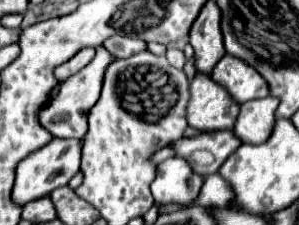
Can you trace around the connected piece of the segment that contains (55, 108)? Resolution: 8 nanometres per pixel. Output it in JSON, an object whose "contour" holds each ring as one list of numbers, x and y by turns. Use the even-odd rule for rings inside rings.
{"contour":[[97,47,95,59,87,67,83,67,83,71,75,73,67,81,57,83,55,89,51,91,51,97,47,99,47,105,43,105,43,109,39,111,39,123,43,125,43,129,47,129,57,139,79,139,81,141,87,133,89,109,99,99,103,73,111,61,113,61,113,57,109,55,109,51,105,51,103,47]]}

